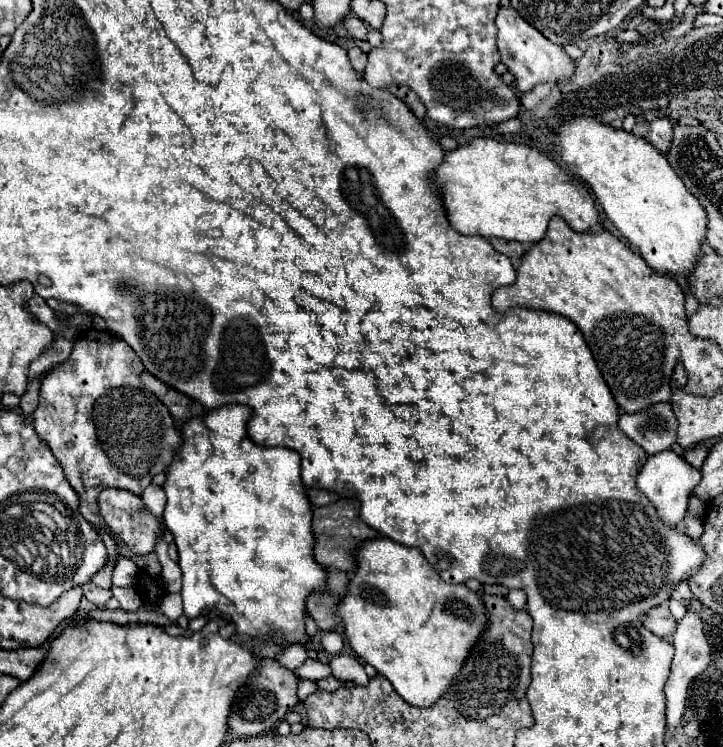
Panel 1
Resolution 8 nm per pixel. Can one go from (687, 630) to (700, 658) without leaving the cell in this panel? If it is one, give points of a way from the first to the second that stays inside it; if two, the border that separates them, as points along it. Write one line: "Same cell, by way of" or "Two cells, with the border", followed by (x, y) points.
Same cell, by way of (698, 645)

